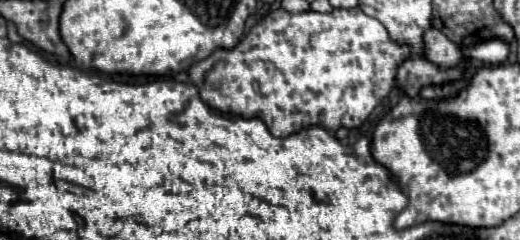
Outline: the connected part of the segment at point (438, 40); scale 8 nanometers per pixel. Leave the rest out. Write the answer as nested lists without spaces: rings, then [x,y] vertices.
[[[430,29],[426,33],[426,57],[440,67],[452,67],[460,61],[462,49],[448,41],[448,37],[444,37],[442,31]]]

